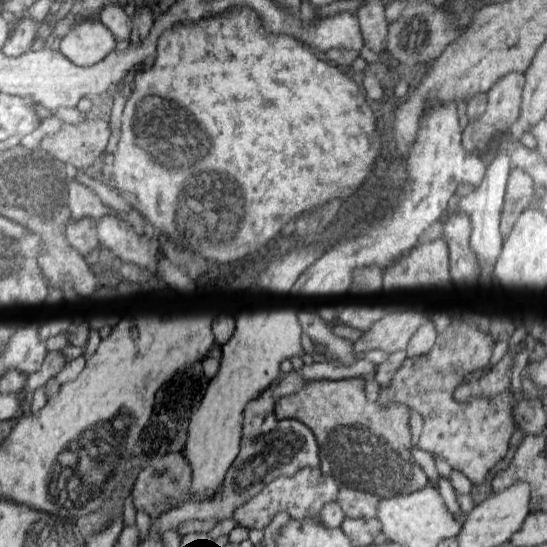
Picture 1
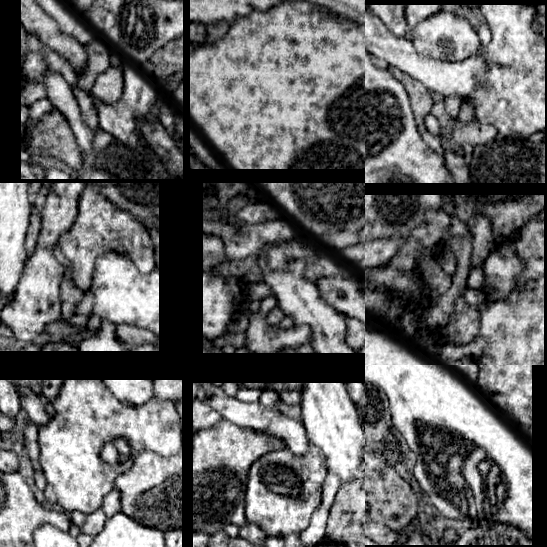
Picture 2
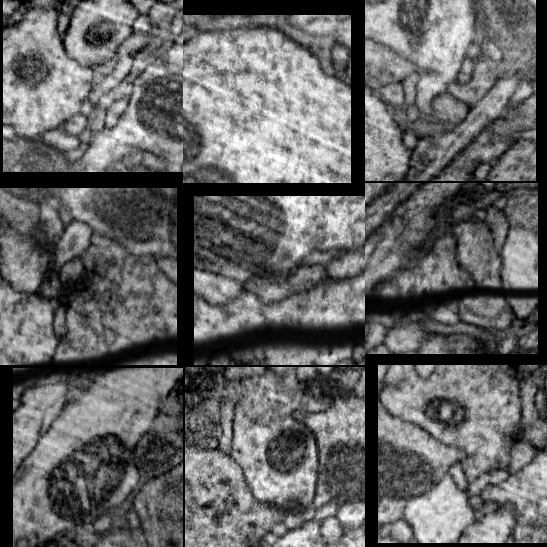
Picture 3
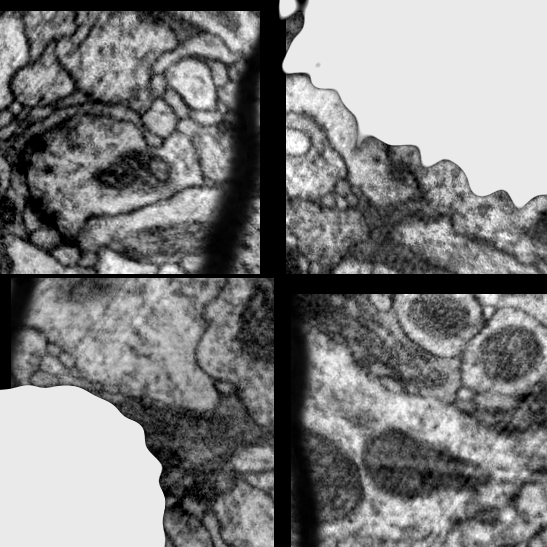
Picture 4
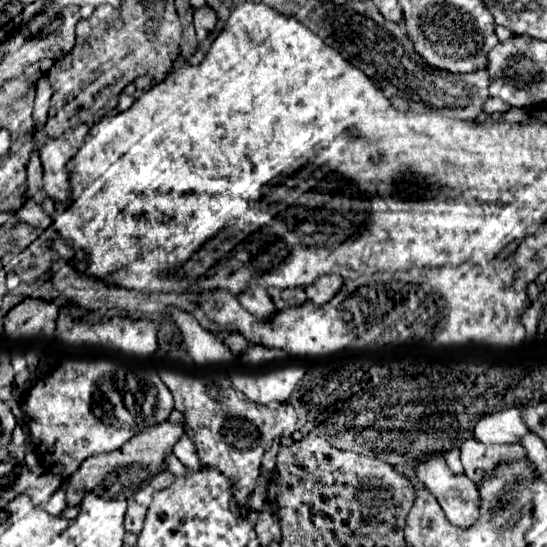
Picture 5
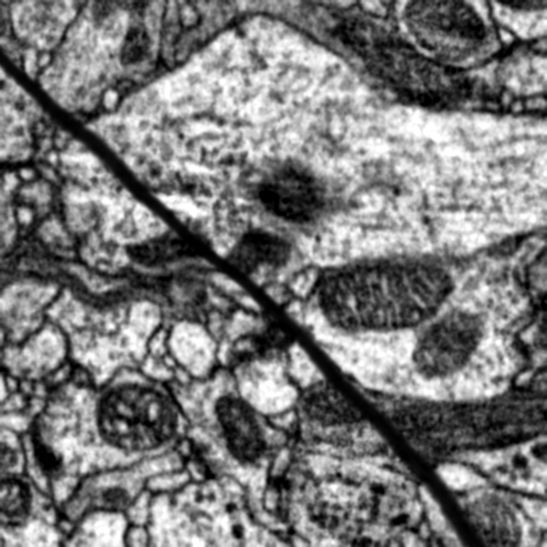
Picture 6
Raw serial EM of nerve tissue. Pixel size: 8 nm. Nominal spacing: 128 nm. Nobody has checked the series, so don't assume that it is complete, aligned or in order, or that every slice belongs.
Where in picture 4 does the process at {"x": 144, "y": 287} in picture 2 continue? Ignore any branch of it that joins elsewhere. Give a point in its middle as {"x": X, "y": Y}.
{"x": 192, "y": 78}

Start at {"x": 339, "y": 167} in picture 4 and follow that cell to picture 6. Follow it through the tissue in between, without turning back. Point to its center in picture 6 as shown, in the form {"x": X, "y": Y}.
{"x": 13, "y": 88}

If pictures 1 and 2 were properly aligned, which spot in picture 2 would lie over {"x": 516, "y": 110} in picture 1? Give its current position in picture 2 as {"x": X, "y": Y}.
{"x": 63, "y": 73}

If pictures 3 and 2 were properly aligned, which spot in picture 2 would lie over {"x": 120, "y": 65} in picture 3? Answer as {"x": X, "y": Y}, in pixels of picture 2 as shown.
{"x": 419, "y": 76}

